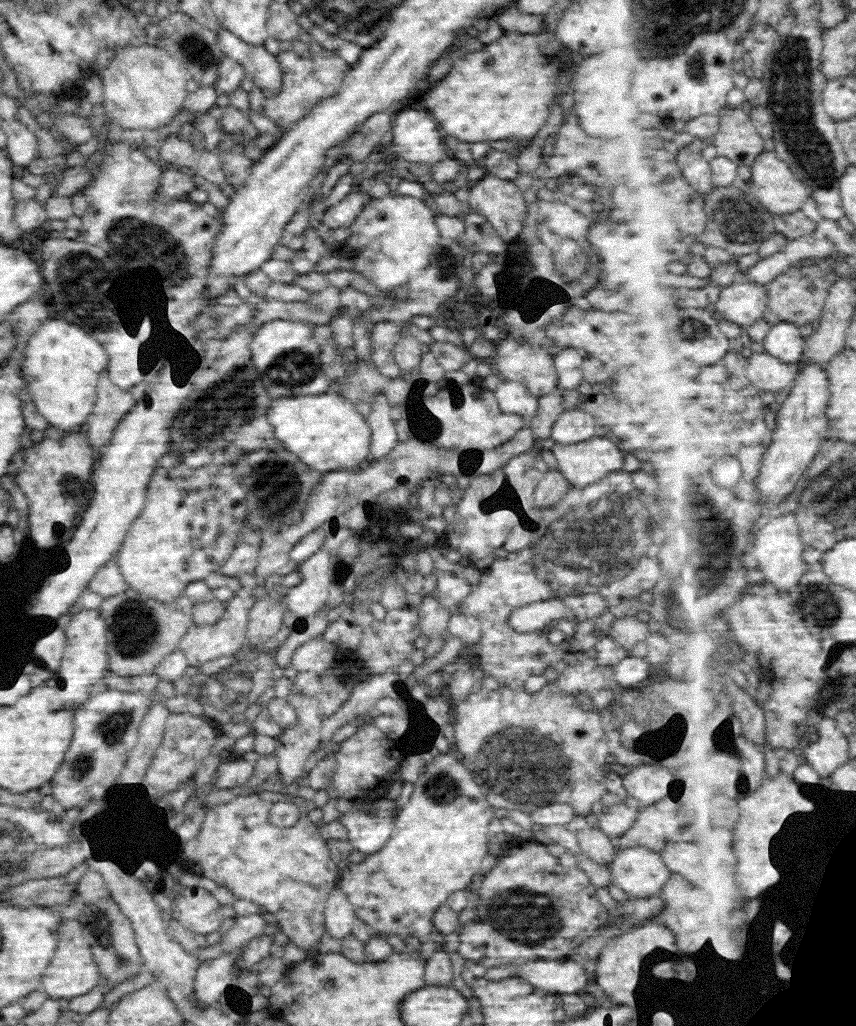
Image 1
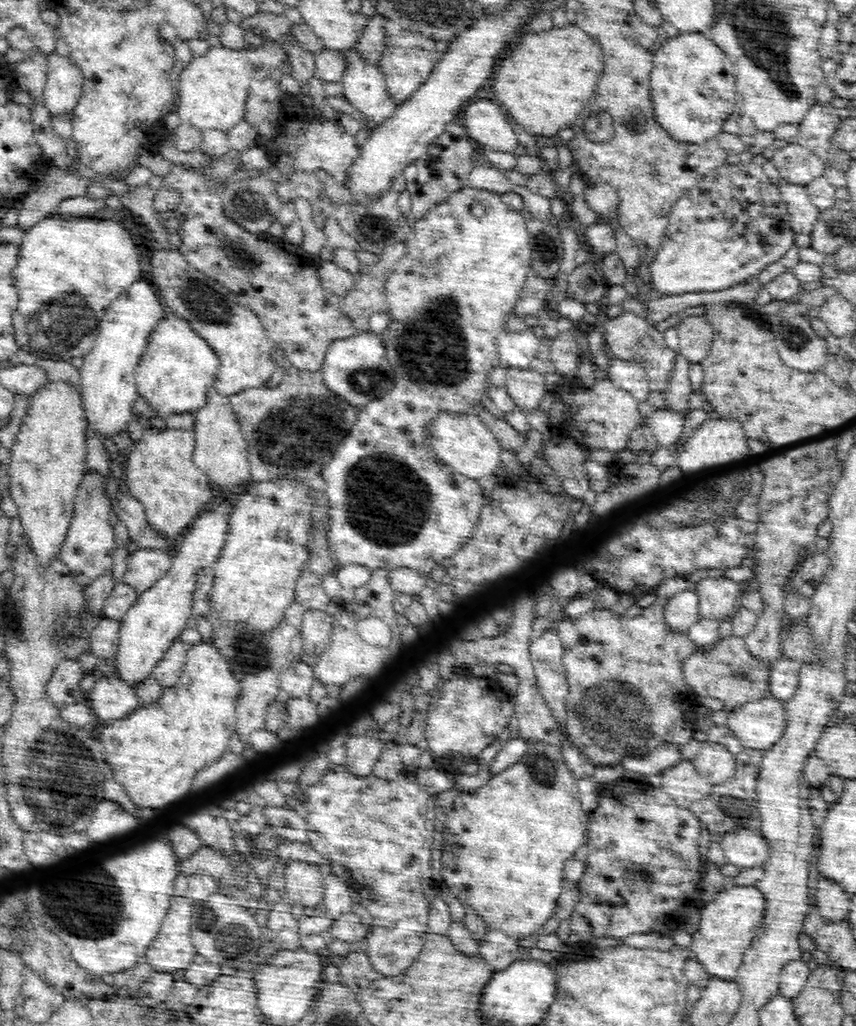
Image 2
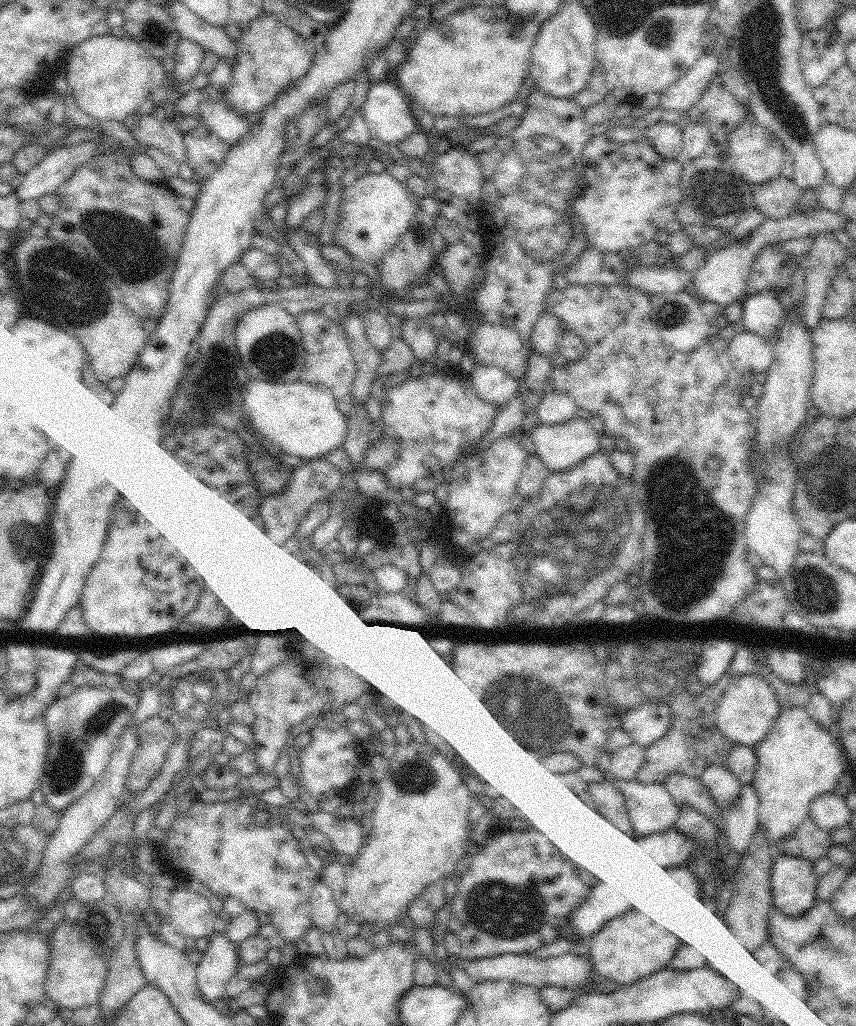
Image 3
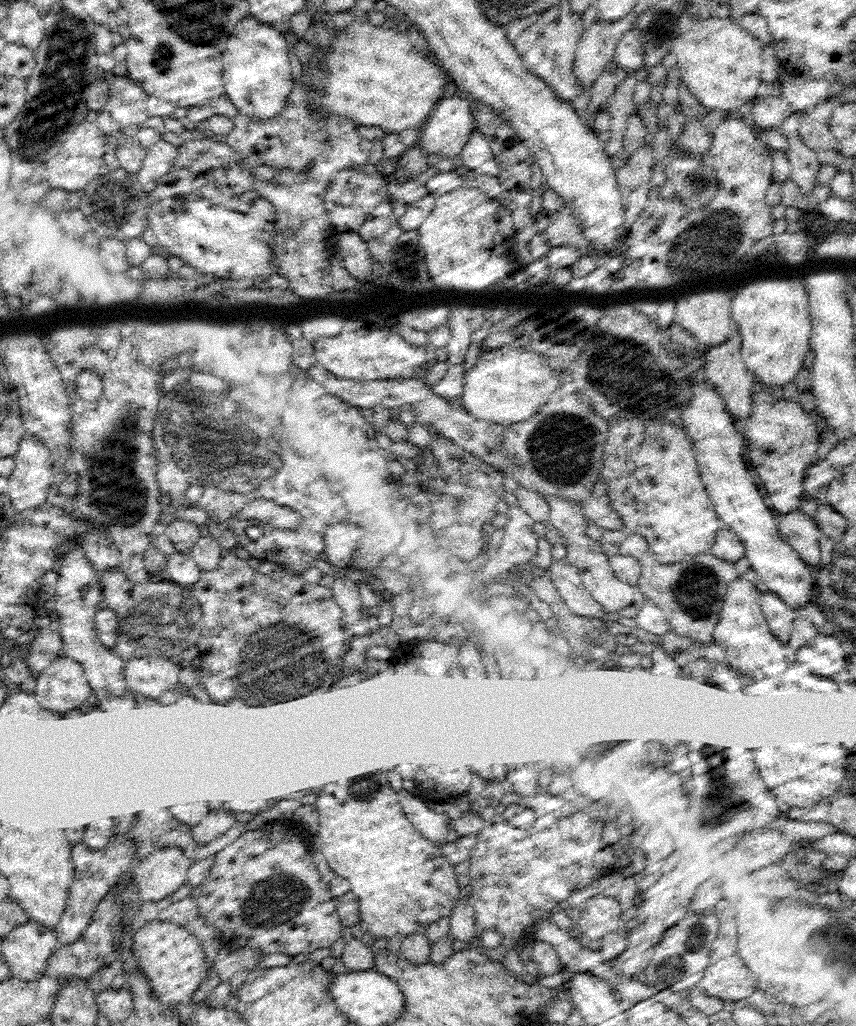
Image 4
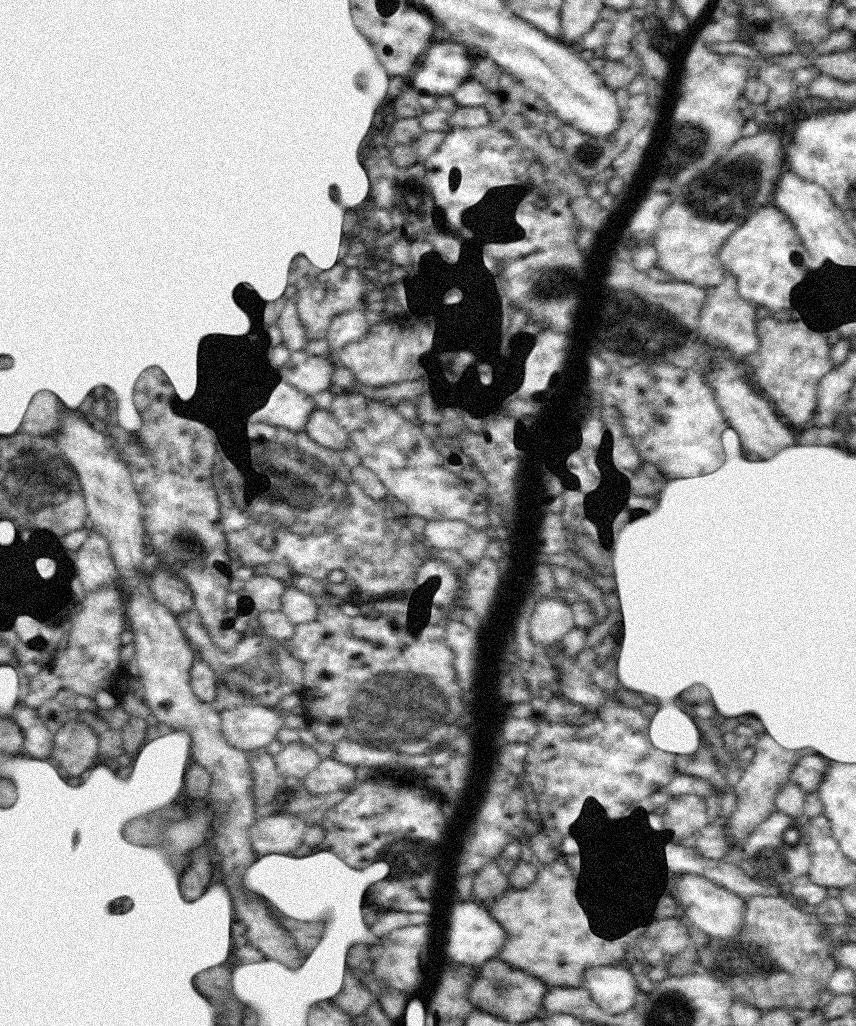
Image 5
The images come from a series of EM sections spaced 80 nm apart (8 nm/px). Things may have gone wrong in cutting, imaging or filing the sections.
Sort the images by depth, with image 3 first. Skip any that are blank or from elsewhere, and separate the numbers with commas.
3, 1, 4, 5, 2

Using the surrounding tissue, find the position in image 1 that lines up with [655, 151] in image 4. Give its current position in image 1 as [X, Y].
[201, 167]

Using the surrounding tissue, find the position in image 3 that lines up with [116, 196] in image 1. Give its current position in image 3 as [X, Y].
[86, 189]

